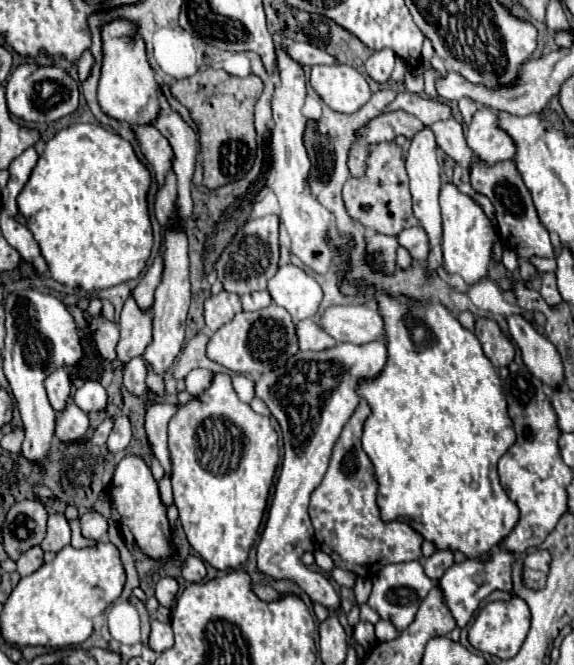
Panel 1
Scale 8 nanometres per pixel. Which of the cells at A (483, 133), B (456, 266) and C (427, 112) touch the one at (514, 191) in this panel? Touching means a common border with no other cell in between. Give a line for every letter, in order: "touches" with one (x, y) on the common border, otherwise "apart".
A: touches (492, 163)
B: touches (497, 232)
C: apart

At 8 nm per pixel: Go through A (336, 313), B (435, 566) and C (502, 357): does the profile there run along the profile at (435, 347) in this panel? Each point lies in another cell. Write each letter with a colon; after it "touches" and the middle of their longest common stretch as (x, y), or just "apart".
A: touches (382, 318)
B: touches (444, 549)
C: touches (483, 350)

